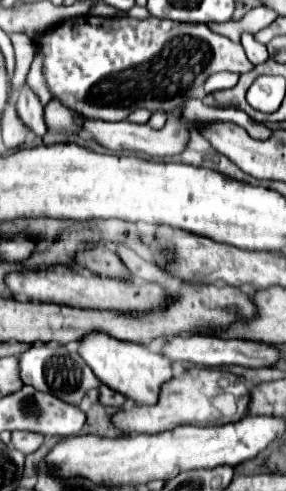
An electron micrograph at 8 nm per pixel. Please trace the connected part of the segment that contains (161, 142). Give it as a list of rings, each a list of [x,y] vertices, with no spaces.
[[[181,107],[169,113],[169,119],[163,129],[151,129],[149,125],[137,125],[131,121],[117,121],[117,123],[107,123],[107,121],[85,121],[85,129],[89,129],[95,135],[95,141],[101,143],[103,147],[111,151],[137,151],[145,153],[151,157],[173,157],[185,151],[189,143],[189,127],[185,125],[185,119],[181,119]]]

